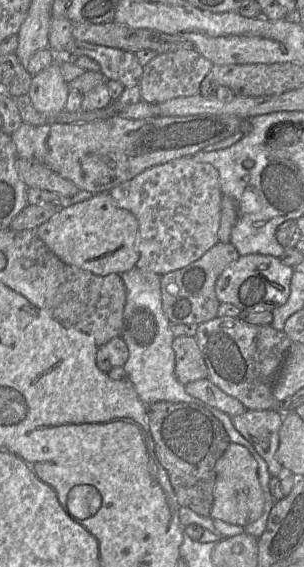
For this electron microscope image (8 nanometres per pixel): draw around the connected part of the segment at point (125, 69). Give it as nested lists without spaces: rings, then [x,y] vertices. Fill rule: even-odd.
[[[71,39],[65,47],[65,55],[88,56],[100,65],[106,80],[115,80],[125,87],[139,85],[143,66],[135,53],[98,44]]]

